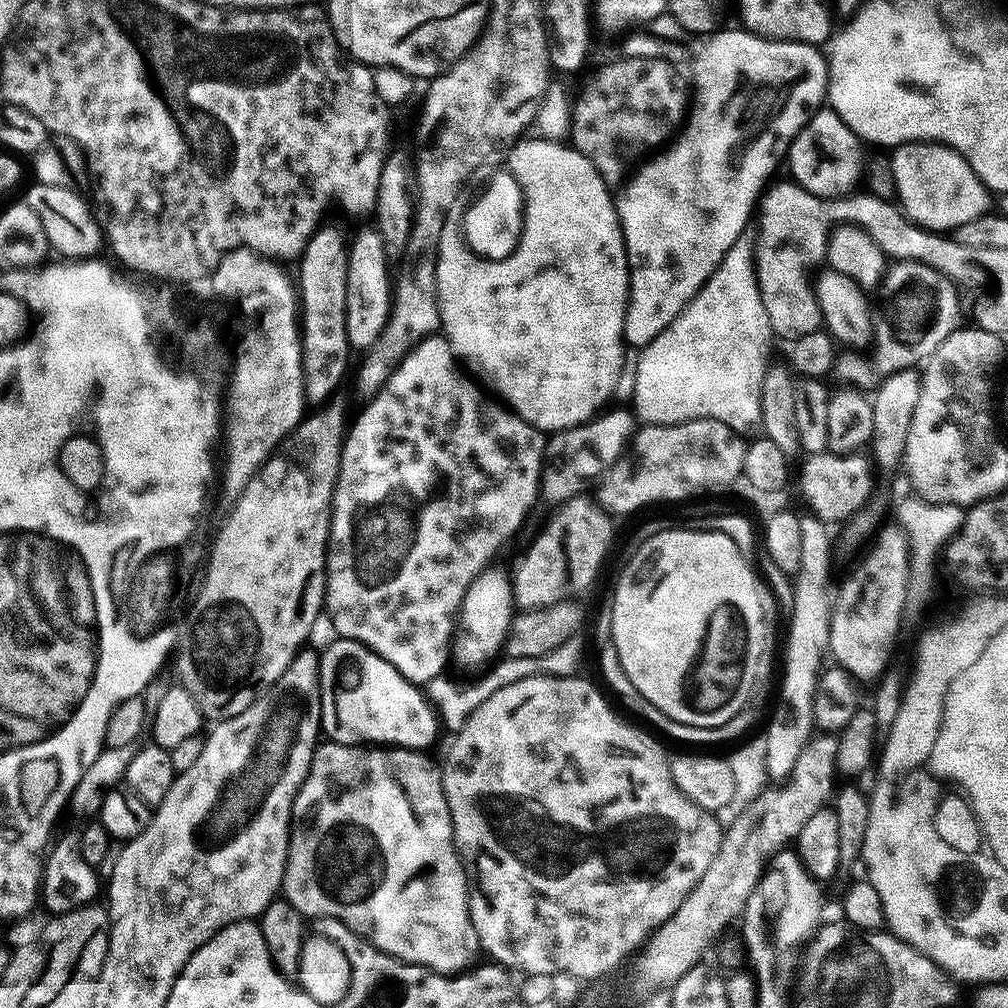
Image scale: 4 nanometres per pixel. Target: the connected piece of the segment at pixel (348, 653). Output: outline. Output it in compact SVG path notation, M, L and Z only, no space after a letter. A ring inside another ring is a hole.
M343 638L333 641L325 652L319 653L323 735L333 744L428 750L436 740L438 717L423 691L364 644Z

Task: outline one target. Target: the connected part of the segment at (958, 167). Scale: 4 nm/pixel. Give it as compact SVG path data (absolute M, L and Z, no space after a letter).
M913 142L902 144L891 153L892 169L894 170L894 182L899 207L905 216L913 224L919 224L921 228L927 228L936 233L943 233L962 226L966 222L974 222L974 218L985 215L992 204L993 197L990 195L987 185L981 182L978 174L968 165L967 160L946 144L935 142Z

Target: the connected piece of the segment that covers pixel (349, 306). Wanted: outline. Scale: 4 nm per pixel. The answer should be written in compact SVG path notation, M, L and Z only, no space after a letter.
M369 230L351 237L348 249L348 293L346 294L346 334L353 349L371 348L382 334L388 321L390 307L389 253L384 250L384 240L379 232Z

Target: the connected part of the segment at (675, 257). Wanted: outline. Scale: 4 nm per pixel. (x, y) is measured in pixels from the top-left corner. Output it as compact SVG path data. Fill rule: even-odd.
M720 30L704 40L708 41L697 54L696 65L692 68L691 87L694 91L690 96L686 123L667 147L645 159L631 173L630 179L619 189L620 196L618 192L615 197L616 213L628 251L625 329L659 330L678 318L680 311L695 298L696 291L720 265L726 250L730 250L744 229L749 227L748 215L751 212L753 215L766 185L773 179L772 171L779 164L781 167L792 139L825 103L828 61L817 45L770 40L754 32L739 31Z

